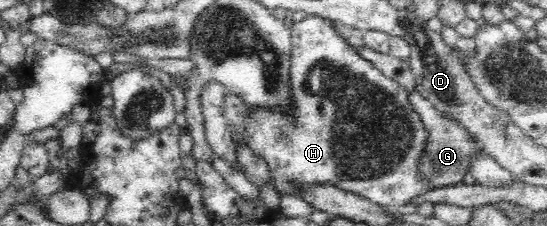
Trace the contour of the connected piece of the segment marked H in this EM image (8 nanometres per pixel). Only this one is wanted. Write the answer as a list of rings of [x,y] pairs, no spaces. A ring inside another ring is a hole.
[[[306,16],[302,21],[289,22],[293,45],[289,76],[295,113],[284,115],[260,106],[257,106],[257,111],[248,111],[239,96],[228,93],[223,110],[225,118],[233,126],[233,138],[249,142],[251,149],[265,158],[270,173],[275,174],[273,184],[279,193],[296,195],[297,184],[325,182],[359,194],[377,205],[388,208],[409,205],[415,197],[421,197],[434,188],[431,180],[419,170],[419,161],[427,151],[429,130],[415,112],[409,92],[363,58],[359,50],[337,32],[333,23],[321,16]]]

